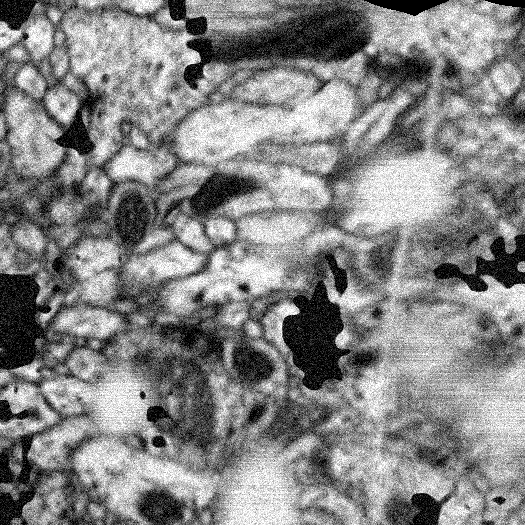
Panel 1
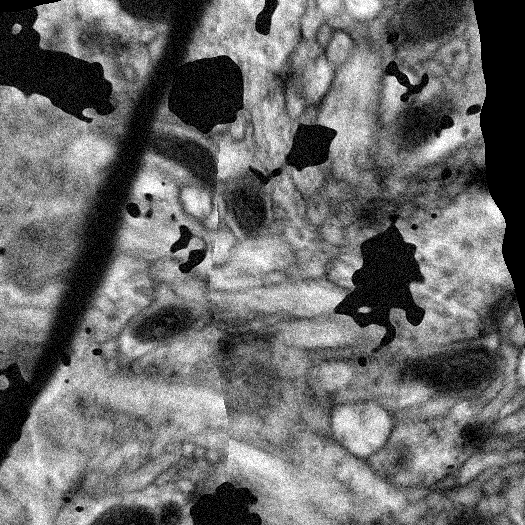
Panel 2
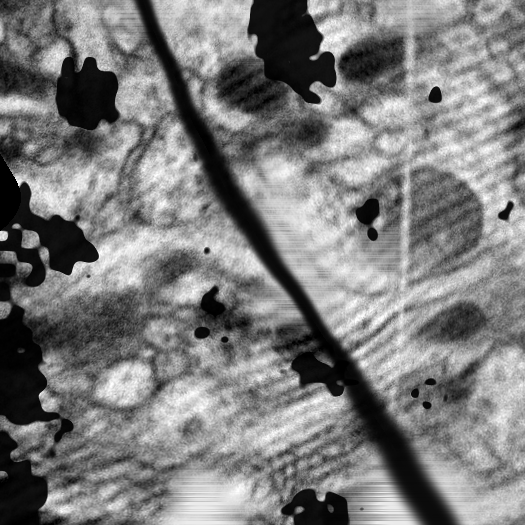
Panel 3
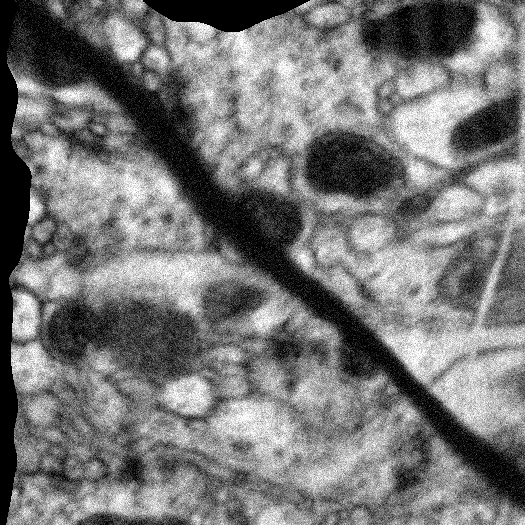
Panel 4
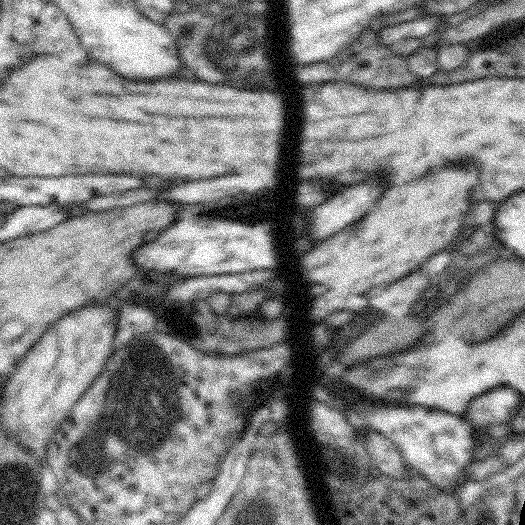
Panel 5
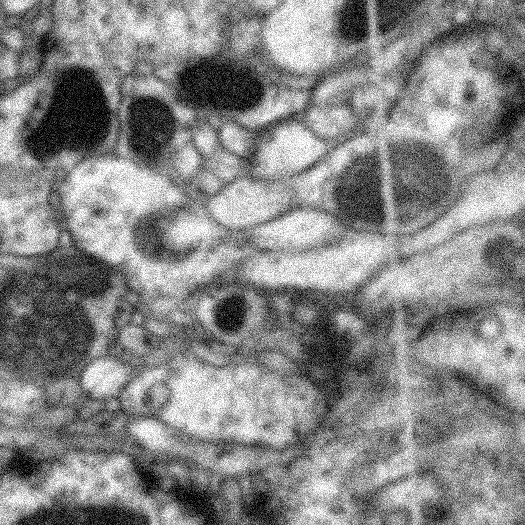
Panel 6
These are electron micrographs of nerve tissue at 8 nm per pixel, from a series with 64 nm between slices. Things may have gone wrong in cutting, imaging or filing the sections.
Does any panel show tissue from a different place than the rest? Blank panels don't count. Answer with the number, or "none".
5

